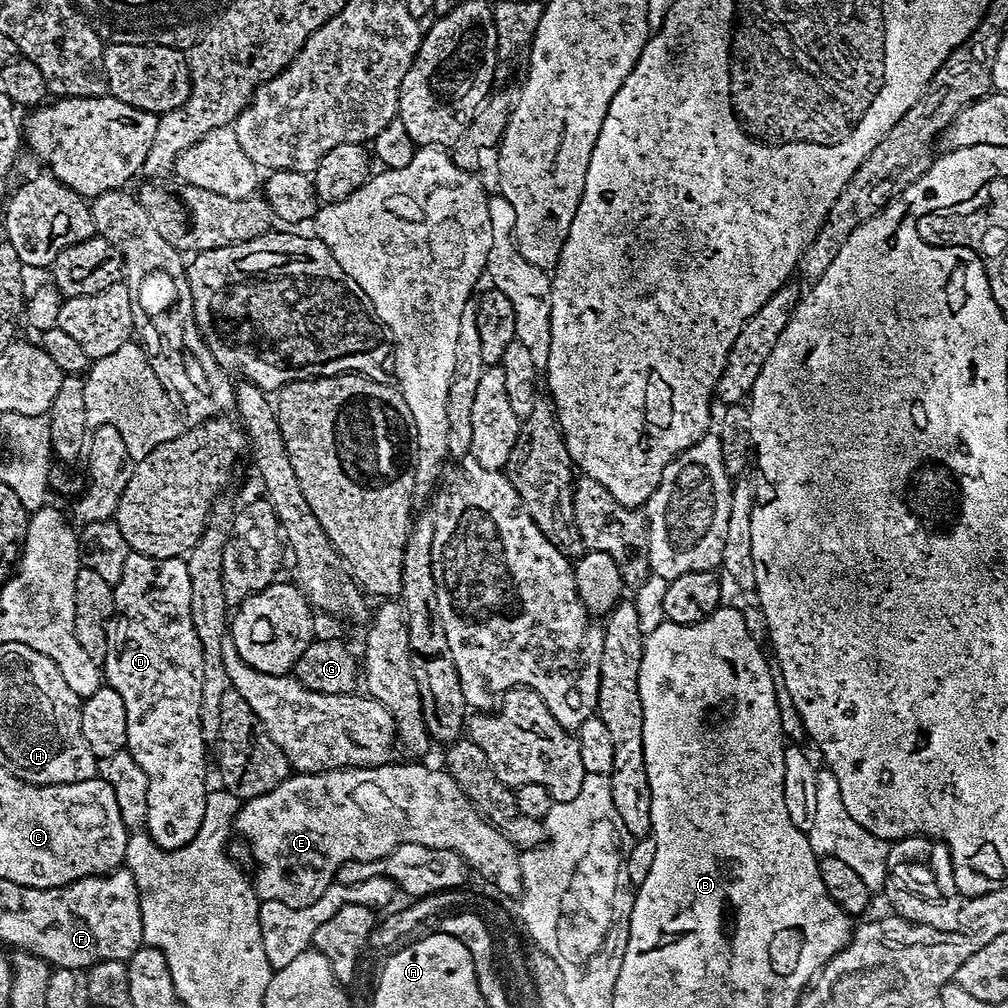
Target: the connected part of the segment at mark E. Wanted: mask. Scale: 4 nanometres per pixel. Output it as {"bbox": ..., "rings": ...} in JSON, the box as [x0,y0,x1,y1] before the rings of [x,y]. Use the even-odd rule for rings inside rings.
{"bbox":[234,762,524,908],"rings":[[[389,762],[380,764],[377,768],[335,768],[329,772],[301,772],[299,774],[289,774],[274,790],[262,794],[253,800],[245,800],[240,807],[240,813],[237,814],[234,821],[234,828],[241,832],[248,839],[248,844],[252,847],[252,856],[256,859],[256,876],[254,875],[254,887],[257,897],[261,901],[273,900],[274,902],[286,902],[286,906],[301,908],[310,906],[310,902],[318,902],[322,894],[334,883],[340,875],[340,868],[343,864],[349,864],[352,860],[362,860],[365,862],[380,862],[384,857],[392,855],[398,846],[403,844],[417,844],[427,848],[437,848],[438,850],[450,850],[458,853],[463,858],[469,869],[481,872],[498,891],[504,896],[519,897],[524,890],[524,878],[522,876],[522,866],[520,865],[521,853],[517,845],[509,840],[497,825],[491,820],[485,820],[476,807],[472,804],[472,799],[454,782],[454,778],[443,767],[427,768],[424,762],[412,762],[416,764],[396,764]]]}

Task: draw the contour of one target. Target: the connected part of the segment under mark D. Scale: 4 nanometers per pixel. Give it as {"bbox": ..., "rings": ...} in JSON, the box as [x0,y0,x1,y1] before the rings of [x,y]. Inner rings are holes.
{"bbox":[102,551,208,852],"rings":[[[129,551],[122,578],[112,589],[116,603],[114,646],[109,647],[102,665],[102,676],[107,687],[118,690],[126,706],[126,751],[146,774],[146,822],[148,837],[159,848],[173,852],[184,848],[198,834],[208,805],[208,760],[204,757],[206,745],[200,721],[202,702],[202,670],[204,655],[194,634],[190,616],[190,570],[187,559],[175,556],[159,560]]]}

